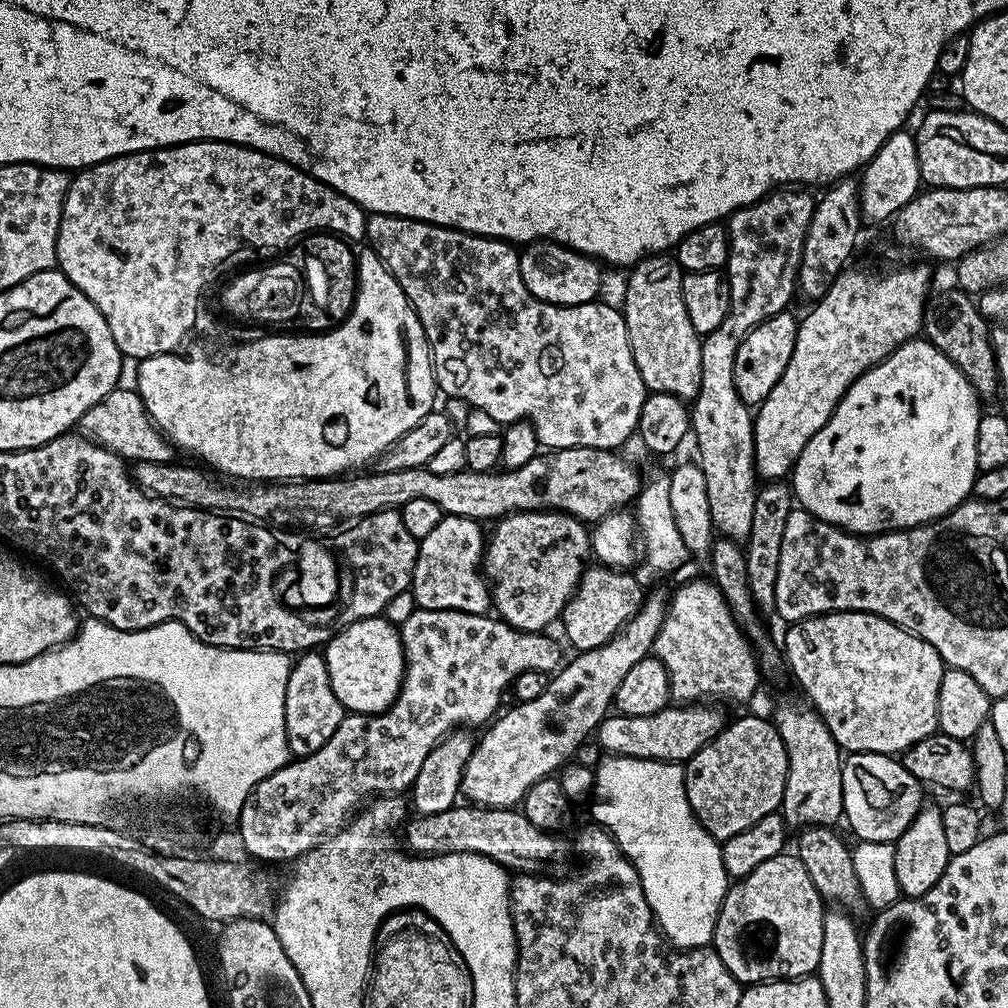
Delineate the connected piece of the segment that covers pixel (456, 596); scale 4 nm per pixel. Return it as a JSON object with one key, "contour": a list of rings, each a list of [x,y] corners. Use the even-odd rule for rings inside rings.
{"contour":[[[445,514],[438,526],[419,540],[411,587],[417,608],[454,610],[479,616],[489,611],[490,589],[482,575],[486,532],[480,528],[483,527],[479,520]]]}

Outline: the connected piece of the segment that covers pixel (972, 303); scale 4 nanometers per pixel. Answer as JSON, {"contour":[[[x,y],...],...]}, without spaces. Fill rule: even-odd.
{"contour":[[[949,286],[945,292],[933,291],[924,301],[923,335],[972,383],[977,396],[996,396],[1000,390],[1000,378],[996,370],[996,355],[992,349],[990,324],[981,314],[977,301],[967,292]]]}

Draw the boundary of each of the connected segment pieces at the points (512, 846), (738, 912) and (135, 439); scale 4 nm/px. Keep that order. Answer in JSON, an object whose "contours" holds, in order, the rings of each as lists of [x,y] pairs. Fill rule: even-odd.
{"contours":[[[[457,804],[441,814],[420,816],[404,828],[404,845],[415,855],[446,852],[474,852],[490,857],[506,870],[518,874],[540,874],[560,865],[567,858],[562,837],[534,827],[519,809],[485,808],[481,805]]],[[[783,852],[762,862],[750,875],[741,877],[729,887],[716,919],[712,946],[718,958],[722,958],[726,970],[730,970],[730,974],[734,974],[744,986],[761,981],[811,977],[819,969],[822,958],[825,913],[825,901],[816,890],[804,862],[795,853]]],[[[117,386],[113,388],[110,394],[106,394],[94,406],[90,406],[90,410],[84,416],[82,421],[83,435],[95,444],[101,444],[104,448],[109,448],[112,452],[117,452],[126,462],[158,462],[159,464],[167,464],[173,459],[174,445],[171,440],[153,423],[153,419],[149,416],[146,406],[143,404],[143,398],[137,392],[135,387]]]]}

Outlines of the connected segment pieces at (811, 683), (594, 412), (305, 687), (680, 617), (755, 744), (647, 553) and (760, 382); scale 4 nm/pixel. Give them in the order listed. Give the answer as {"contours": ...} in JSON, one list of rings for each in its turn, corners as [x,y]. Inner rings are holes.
{"contours":[[[[825,612],[822,616],[807,616],[805,620],[797,620],[787,625],[788,633],[782,639],[782,651],[790,672],[796,675],[798,683],[804,687],[804,692],[809,696],[811,707],[819,712],[830,734],[845,753],[853,752],[883,752],[885,754],[902,754],[910,746],[922,742],[922,738],[932,735],[937,731],[938,725],[938,686],[942,686],[942,674],[945,670],[944,659],[920,636],[910,633],[905,628],[900,628],[884,616],[875,616],[869,612]]],[[[377,212],[369,215],[366,220],[366,229],[368,228],[368,240],[366,240],[367,247],[371,248],[373,253],[386,266],[393,278],[398,282],[398,286],[402,286],[402,290],[406,294],[406,298],[412,303],[412,309],[418,314],[418,322],[422,322],[422,330],[428,339],[428,351],[432,353],[432,370],[436,373],[436,387],[441,393],[444,392],[448,396],[453,396],[456,400],[461,400],[464,404],[469,404],[472,408],[477,408],[480,412],[485,412],[492,420],[497,420],[500,426],[507,426],[513,424],[519,416],[532,423],[535,428],[536,437],[539,438],[541,447],[545,449],[556,451],[558,449],[570,448],[594,448],[606,449],[608,451],[619,449],[631,435],[636,432],[638,418],[641,416],[642,406],[645,404],[645,398],[648,395],[645,383],[642,382],[642,376],[638,373],[638,368],[634,364],[633,352],[629,346],[629,334],[623,325],[620,325],[620,312],[616,309],[606,305],[600,304],[599,301],[592,301],[590,303],[582,303],[573,308],[563,308],[560,304],[547,304],[538,298],[534,298],[534,294],[530,294],[530,290],[526,290],[526,286],[522,282],[522,274],[520,273],[520,257],[517,249],[513,247],[507,240],[494,240],[490,236],[473,236],[471,232],[461,232],[459,228],[444,228],[441,224],[427,224],[424,220],[411,220],[405,216],[391,216],[390,214],[382,214]]],[[[309,650],[295,657],[286,682],[286,738],[293,757],[303,758],[322,750],[330,742],[330,734],[344,721],[346,710],[330,686],[326,662],[319,651]]],[[[715,583],[684,584],[668,600],[668,609],[662,622],[662,630],[652,647],[656,659],[666,666],[666,674],[670,678],[672,700],[681,705],[693,702],[720,702],[716,700],[733,700],[736,704],[744,704],[756,692],[762,683],[760,667],[756,665],[756,653],[748,637],[740,631],[732,611],[716,588]]],[[[744,716],[725,726],[706,747],[686,762],[684,785],[686,798],[698,822],[718,842],[742,834],[758,818],[777,811],[783,805],[788,755],[786,746],[771,719]]],[[[665,471],[654,473],[643,483],[639,495],[634,501],[634,515],[642,543],[642,559],[635,567],[633,576],[642,588],[648,588],[662,572],[668,574],[680,569],[691,554],[677,529],[670,505],[670,475]]],[[[785,310],[774,314],[769,320],[763,320],[754,330],[750,330],[742,338],[738,346],[738,354],[734,357],[734,386],[738,390],[738,398],[749,406],[759,406],[778,386],[778,378],[786,374],[786,366],[790,366],[790,354],[794,354],[796,341],[797,317]]]]}

